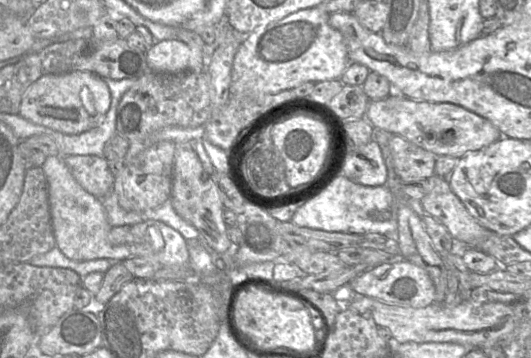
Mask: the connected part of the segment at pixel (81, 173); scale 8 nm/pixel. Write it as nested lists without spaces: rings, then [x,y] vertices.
[[[66,155],[63,159],[75,180],[90,194],[101,199],[113,190],[115,176],[103,156]]]

